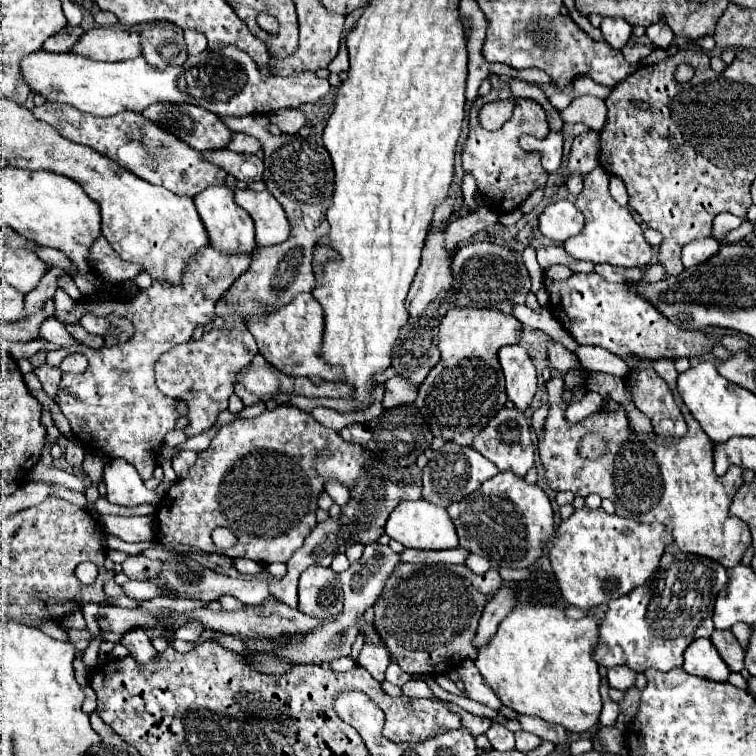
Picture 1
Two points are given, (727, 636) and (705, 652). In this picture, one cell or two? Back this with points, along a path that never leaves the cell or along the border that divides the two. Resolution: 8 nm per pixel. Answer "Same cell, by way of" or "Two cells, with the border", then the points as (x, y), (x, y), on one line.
Two cells, with the border (709, 638), (715, 649), (719, 652), (721, 659), (725, 662), (725, 665), (732, 672)

